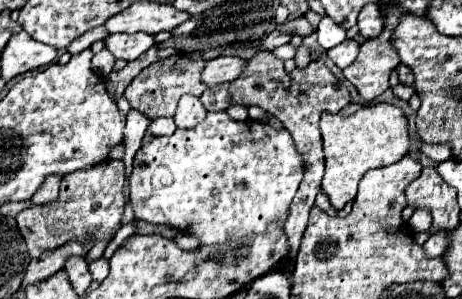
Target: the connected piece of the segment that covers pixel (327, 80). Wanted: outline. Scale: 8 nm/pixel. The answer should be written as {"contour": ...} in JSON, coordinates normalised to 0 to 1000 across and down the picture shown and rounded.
{"contour":[[[563,174],[545,201],[537,201],[537,221],[519,261],[511,261],[506,274],[476,281],[472,301],[463,301],[463,308],[455,308],[455,294],[450,294],[433,321],[433,334],[437,334],[442,361],[455,375],[494,368],[502,348],[519,348],[532,361],[537,355],[563,355],[567,368],[597,388],[615,415],[615,428],[632,448],[632,462],[641,475],[641,502],[649,502],[649,522],[658,528],[658,609],[649,615],[641,662],[632,669],[623,742],[615,749],[623,816],[628,816],[628,863],[641,863],[649,796],[654,796],[662,749],[667,749],[667,716],[680,689],[684,649],[693,642],[693,609],[701,589],[697,455],[693,455],[693,421],[688,421],[693,381],[736,375],[758,341],[753,294],[745,281],[736,281],[736,268],[706,227],[706,214],[697,201],[671,207],[662,234],[641,227],[632,247],[623,247],[610,227],[606,194],[597,194],[589,174]]]}

